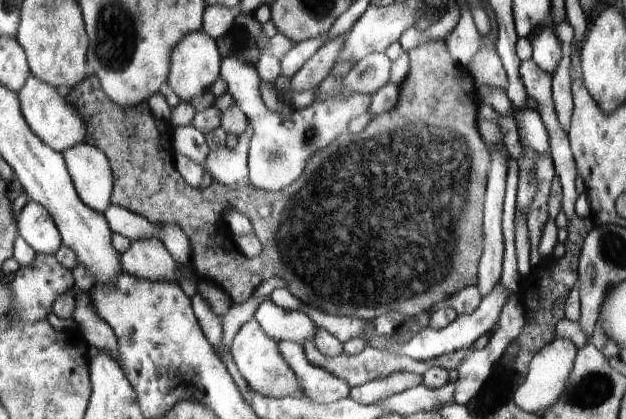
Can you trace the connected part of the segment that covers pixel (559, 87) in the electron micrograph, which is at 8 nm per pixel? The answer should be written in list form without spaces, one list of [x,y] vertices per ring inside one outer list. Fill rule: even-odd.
[[[562,45],[562,58],[558,61],[557,69],[552,73],[552,98],[558,122],[566,131],[570,128],[574,99],[572,96],[572,81],[569,77],[571,47]]]

